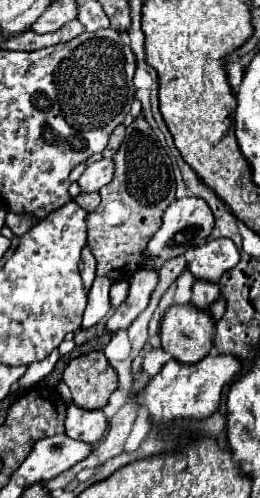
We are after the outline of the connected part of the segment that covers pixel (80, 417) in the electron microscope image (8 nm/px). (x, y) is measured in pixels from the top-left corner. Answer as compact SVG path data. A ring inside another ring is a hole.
M75 403L67 405L67 415L65 415L67 437L95 445L97 441L101 441L105 431L107 431L107 419L103 411L87 411L77 407Z

